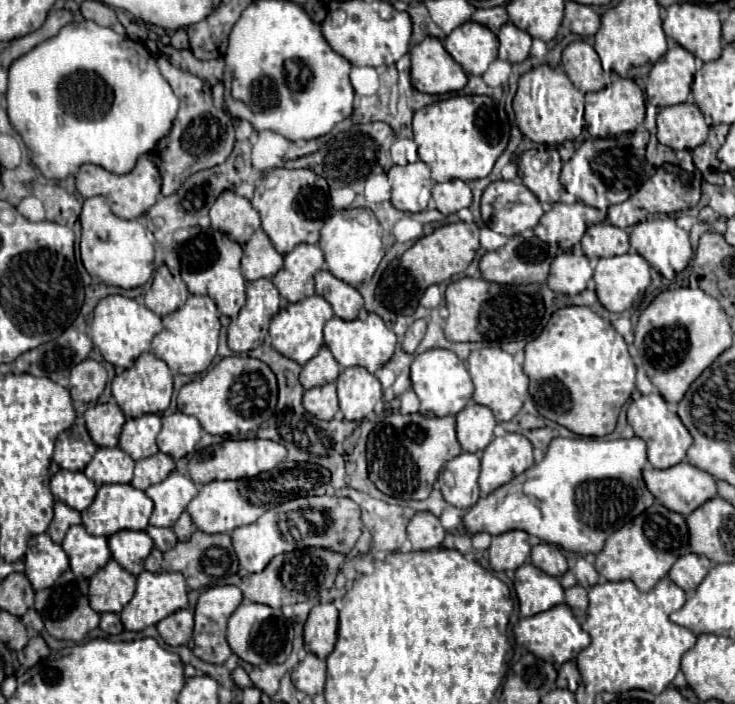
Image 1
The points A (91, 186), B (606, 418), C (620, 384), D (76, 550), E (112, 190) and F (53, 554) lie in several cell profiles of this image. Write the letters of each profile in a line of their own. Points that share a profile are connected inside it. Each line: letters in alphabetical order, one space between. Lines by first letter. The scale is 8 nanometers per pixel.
A E
B C
D
F

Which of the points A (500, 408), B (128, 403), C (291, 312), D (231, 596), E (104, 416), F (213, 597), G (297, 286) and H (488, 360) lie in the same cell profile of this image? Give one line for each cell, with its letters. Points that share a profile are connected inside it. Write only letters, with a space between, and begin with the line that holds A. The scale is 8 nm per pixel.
A H
B
C
D F
E
G

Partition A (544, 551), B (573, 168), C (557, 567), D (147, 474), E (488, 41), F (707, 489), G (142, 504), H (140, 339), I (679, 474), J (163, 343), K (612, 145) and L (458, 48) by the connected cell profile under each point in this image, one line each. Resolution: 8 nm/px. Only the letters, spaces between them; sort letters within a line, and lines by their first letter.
A C
B K
D
E L
F I
G
H
J

